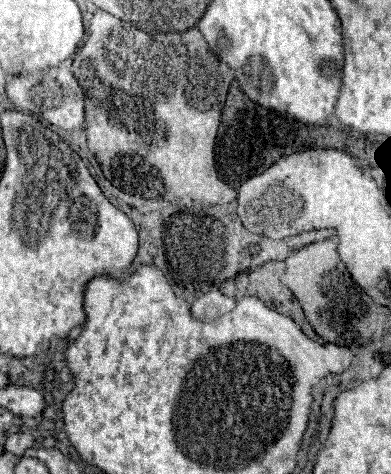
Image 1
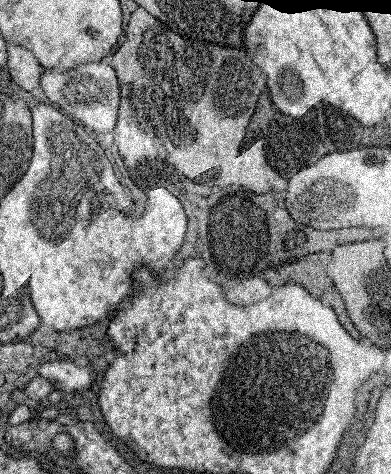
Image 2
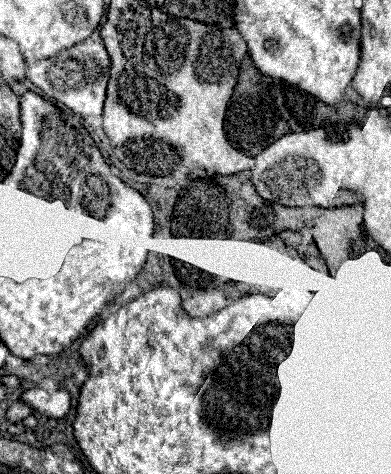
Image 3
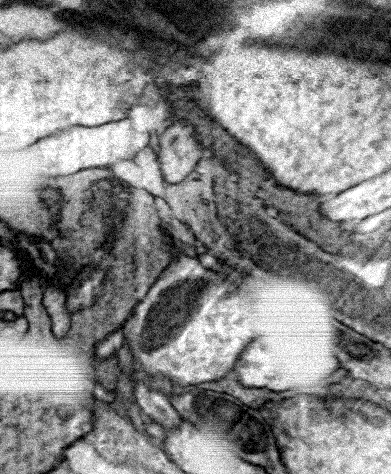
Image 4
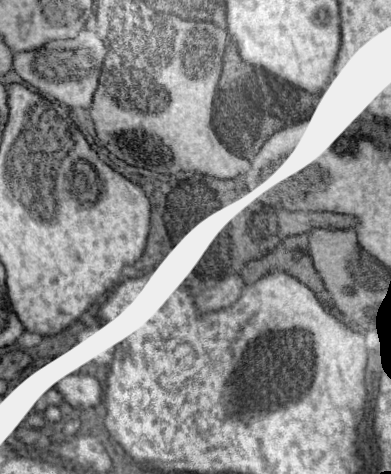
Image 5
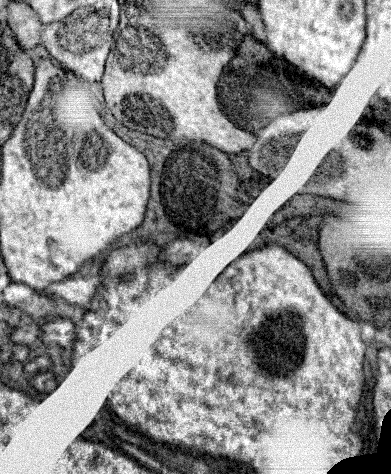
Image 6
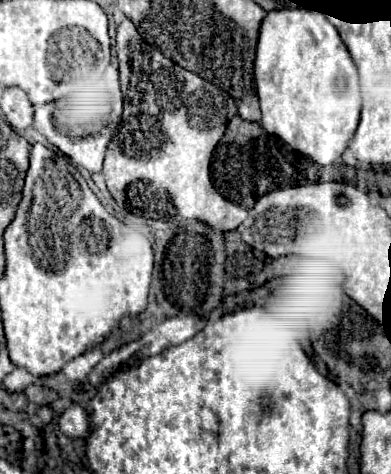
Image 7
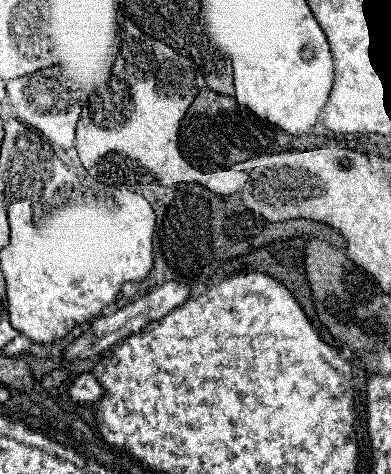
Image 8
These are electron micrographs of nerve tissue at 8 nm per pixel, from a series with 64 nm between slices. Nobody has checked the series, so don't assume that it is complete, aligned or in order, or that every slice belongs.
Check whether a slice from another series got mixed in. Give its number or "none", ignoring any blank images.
4

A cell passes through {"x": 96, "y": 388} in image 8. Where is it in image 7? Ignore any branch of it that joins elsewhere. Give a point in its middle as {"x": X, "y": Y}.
{"x": 74, "y": 422}

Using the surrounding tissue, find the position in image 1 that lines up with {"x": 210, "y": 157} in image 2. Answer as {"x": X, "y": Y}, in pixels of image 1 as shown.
{"x": 185, "y": 156}

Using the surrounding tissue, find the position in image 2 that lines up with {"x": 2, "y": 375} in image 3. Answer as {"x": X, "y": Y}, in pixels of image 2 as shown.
{"x": 33, "y": 348}

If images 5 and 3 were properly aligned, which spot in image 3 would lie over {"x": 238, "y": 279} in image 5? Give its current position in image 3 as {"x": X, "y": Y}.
{"x": 216, "y": 297}

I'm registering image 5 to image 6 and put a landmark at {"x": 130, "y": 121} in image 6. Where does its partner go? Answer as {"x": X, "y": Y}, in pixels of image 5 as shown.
{"x": 128, "y": 160}

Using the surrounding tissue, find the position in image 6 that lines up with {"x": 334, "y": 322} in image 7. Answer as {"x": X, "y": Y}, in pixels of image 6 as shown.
{"x": 352, "y": 266}

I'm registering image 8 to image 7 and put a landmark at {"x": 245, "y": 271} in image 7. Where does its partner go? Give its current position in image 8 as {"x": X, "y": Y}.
{"x": 246, "y": 230}

